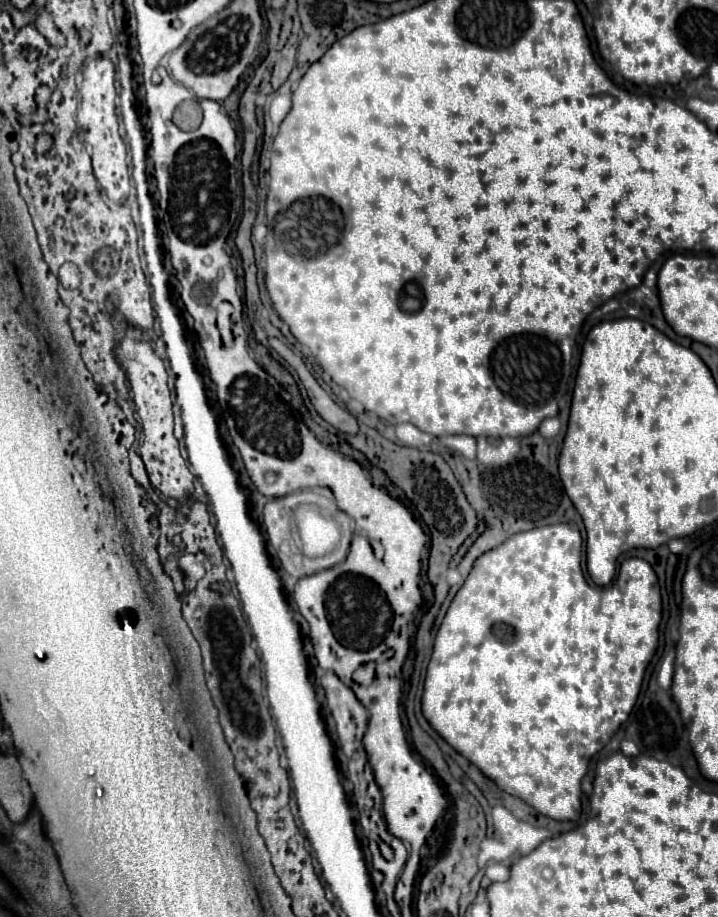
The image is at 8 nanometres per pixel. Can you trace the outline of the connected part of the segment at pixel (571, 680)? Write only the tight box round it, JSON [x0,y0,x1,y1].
[421,524,661,820]

